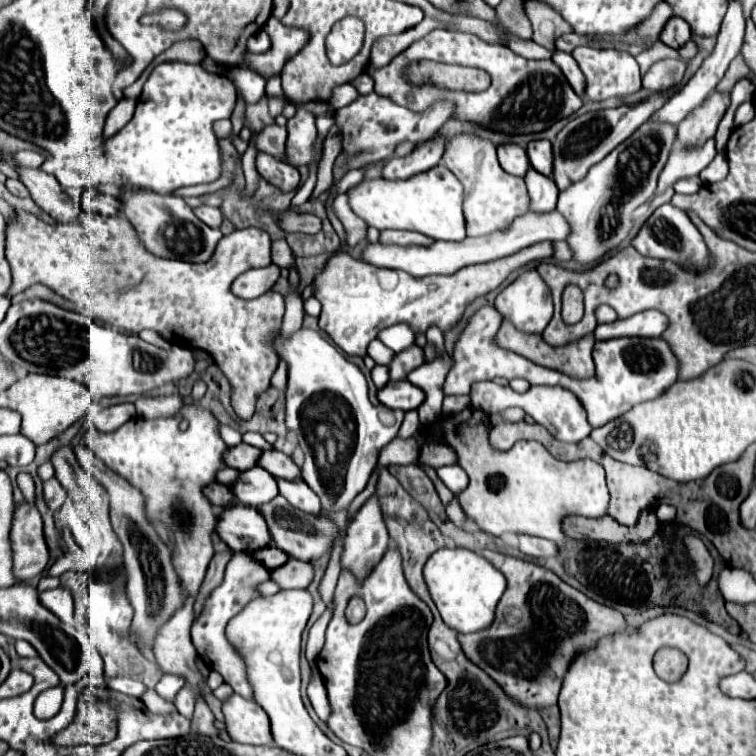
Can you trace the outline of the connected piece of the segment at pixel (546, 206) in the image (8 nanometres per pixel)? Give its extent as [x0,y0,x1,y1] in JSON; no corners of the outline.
[525,168,557,212]

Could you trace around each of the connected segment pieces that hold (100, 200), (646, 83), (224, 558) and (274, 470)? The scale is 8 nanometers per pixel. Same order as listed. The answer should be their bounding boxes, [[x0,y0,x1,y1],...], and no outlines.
[[81,188,121,216],[643,60,685,94],[195,550,233,616],[259,450,301,480]]

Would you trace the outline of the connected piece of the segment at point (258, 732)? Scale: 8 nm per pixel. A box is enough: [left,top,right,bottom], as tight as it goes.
[223,694,273,746]

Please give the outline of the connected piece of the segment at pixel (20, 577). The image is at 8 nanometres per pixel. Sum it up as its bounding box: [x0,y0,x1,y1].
[11,504,49,582]

